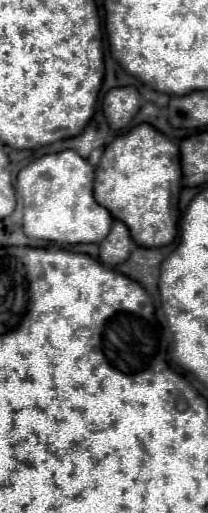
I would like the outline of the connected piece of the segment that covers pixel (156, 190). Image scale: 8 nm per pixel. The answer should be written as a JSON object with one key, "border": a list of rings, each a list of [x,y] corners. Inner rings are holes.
{"border":[[[141,123],[115,137],[101,157],[95,175],[95,201],[127,225],[141,247],[169,245],[177,235],[177,199],[181,191],[179,147],[155,127]]]}

